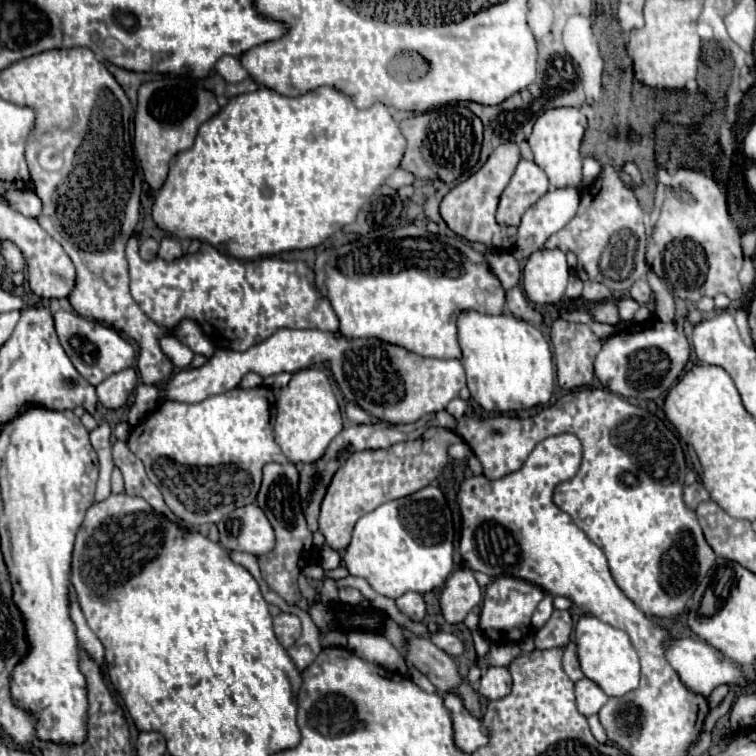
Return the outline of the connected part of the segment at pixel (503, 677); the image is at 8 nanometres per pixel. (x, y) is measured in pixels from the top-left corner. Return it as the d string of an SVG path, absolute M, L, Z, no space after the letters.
M504 666L488 668L488 670L482 674L478 692L480 692L484 698L488 698L488 700L500 700L500 698L508 696L510 690L512 690L512 676L510 676L508 668L504 668Z

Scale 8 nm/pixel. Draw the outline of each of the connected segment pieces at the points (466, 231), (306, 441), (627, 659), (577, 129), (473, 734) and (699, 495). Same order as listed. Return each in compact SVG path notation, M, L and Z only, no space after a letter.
M512 142L502 144L500 148L496 148L490 154L488 162L476 174L472 174L462 184L454 186L444 196L444 200L440 204L440 214L442 214L444 222L448 224L448 228L454 230L456 234L460 234L462 238L470 240L470 242L484 242L496 250L510 250L516 244L516 228L498 226L494 220L494 214L496 214L498 198L500 198L502 190L506 188L506 184L510 182L518 162L520 162L518 146Z
M318 368L294 372L276 402L276 444L294 464L312 464L324 456L330 440L342 432L342 416L328 376Z
M582 616L576 624L578 660L586 678L594 680L608 696L624 696L638 688L640 680L640 660L624 630L612 628L594 616Z
M556 108L544 112L528 138L528 144L534 154L534 162L546 172L552 188L576 188L582 180L582 156L580 142L586 130L586 116L578 108Z
M456 694L444 696L444 704L452 712L454 740L462 752L472 754L480 746L488 744L488 734L482 730L482 720L476 718L472 712L468 712L464 702Z
M696 480L694 484L690 484L690 486L684 488L684 502L686 502L688 508L692 508L692 510L696 510L696 506L698 506L700 502L708 500L708 498L710 498L710 494L708 494L708 490L704 488L704 484L702 484L700 480Z

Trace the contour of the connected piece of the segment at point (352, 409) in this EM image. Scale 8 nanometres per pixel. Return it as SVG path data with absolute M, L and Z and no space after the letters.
M346 404L346 416L350 418L350 422L354 424L370 424L372 418L368 412L364 412L360 406L356 404Z

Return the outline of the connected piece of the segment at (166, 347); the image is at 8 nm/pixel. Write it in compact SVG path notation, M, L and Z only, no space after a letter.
M162 338L160 344L162 344L164 354L174 362L174 366L182 368L182 362L180 362L180 342L176 338Z

